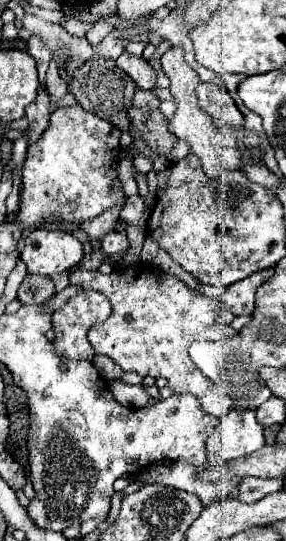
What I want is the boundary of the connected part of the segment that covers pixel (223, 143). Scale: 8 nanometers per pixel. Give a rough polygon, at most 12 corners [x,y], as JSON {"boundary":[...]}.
{"boundary":[[181,48],[161,56],[177,106],[169,132],[189,142],[209,178],[241,168],[247,128],[219,130],[197,106],[199,76]]}

